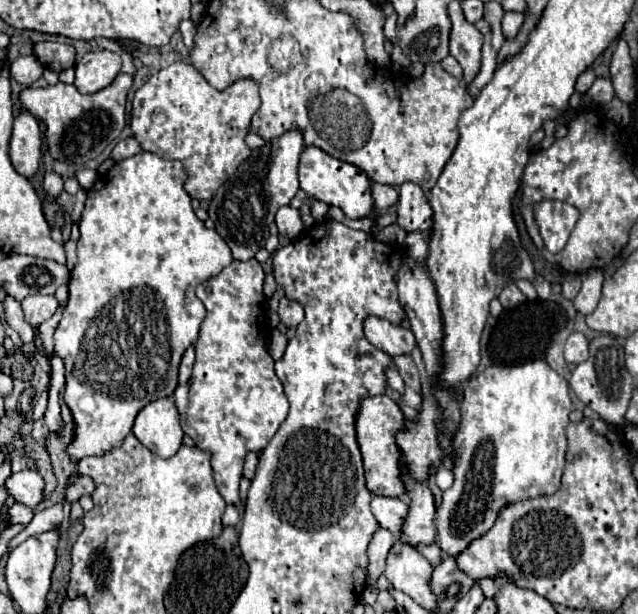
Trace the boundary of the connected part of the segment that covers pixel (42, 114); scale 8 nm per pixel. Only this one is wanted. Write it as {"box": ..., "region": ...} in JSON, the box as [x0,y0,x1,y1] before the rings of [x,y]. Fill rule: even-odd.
{"box":[21,74,133,168],"region":[[[119,74],[107,88],[95,94],[81,94],[73,84],[57,82],[47,88],[25,88],[21,92],[23,110],[31,112],[37,120],[43,120],[47,130],[47,146],[53,160],[65,160],[77,168],[85,166],[89,160],[95,160],[103,150],[123,132],[127,92],[133,86],[131,74]]]}

